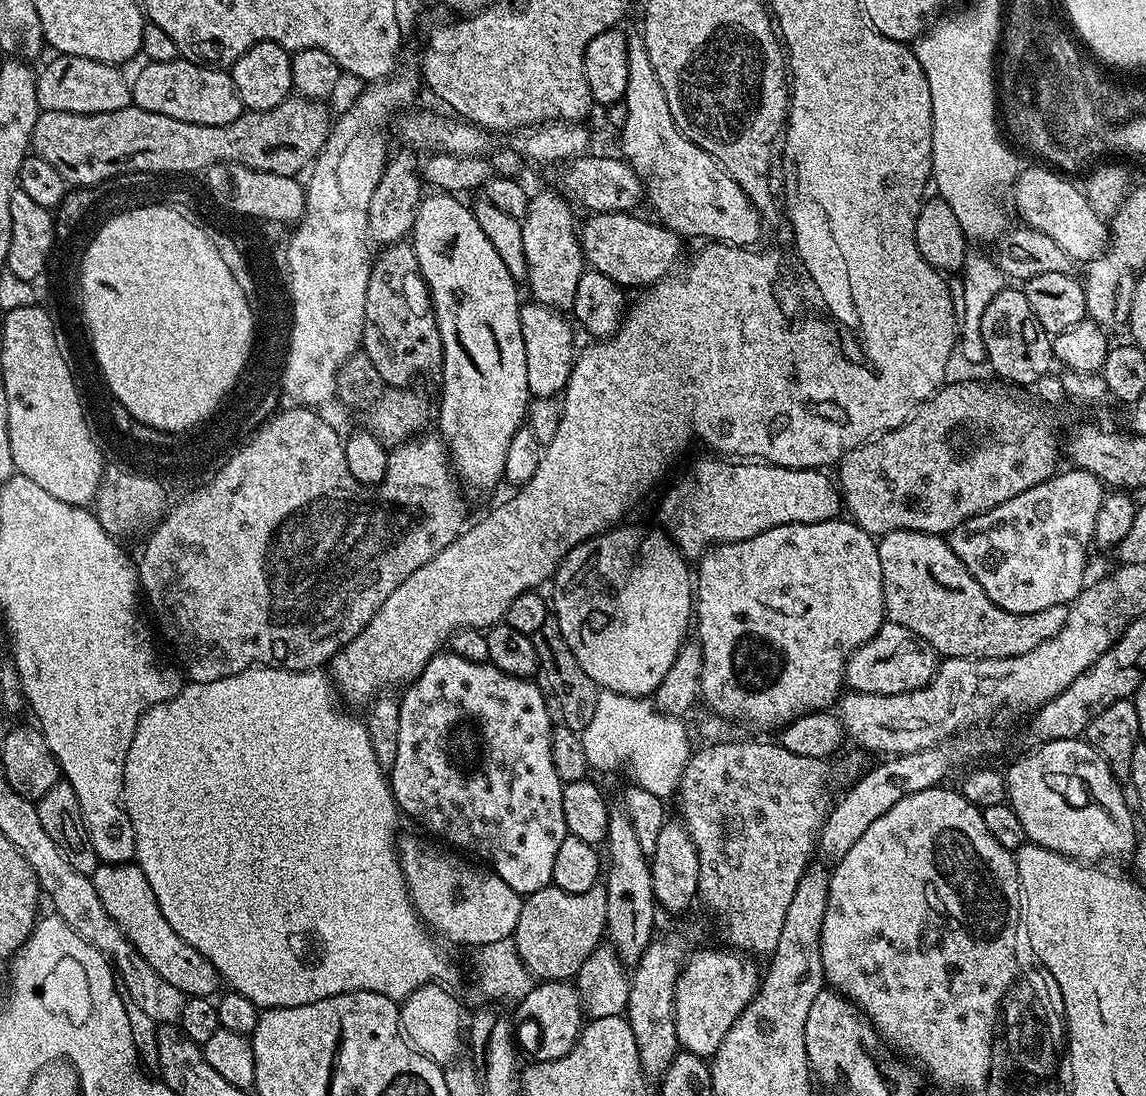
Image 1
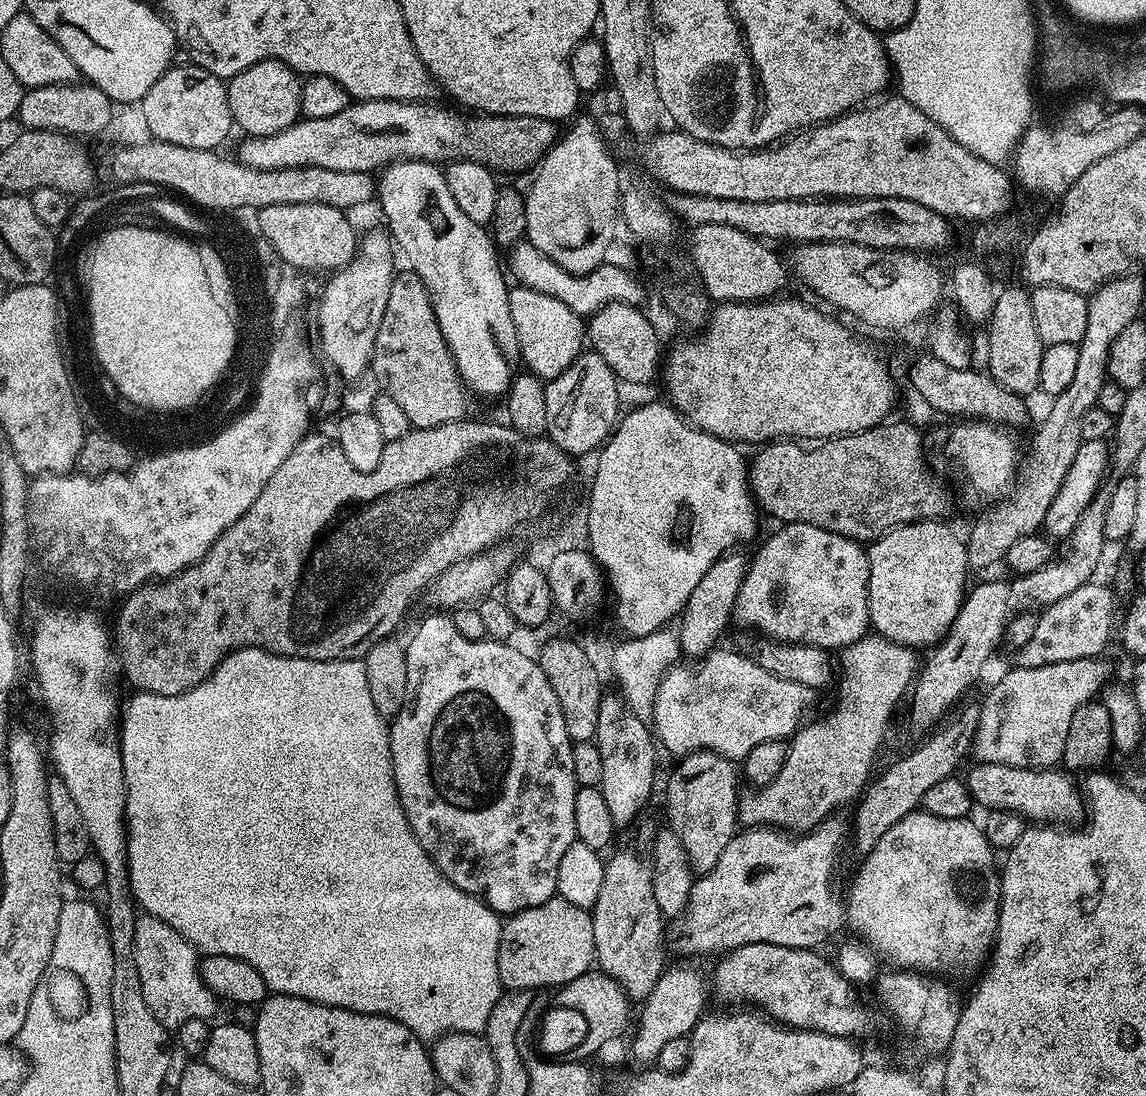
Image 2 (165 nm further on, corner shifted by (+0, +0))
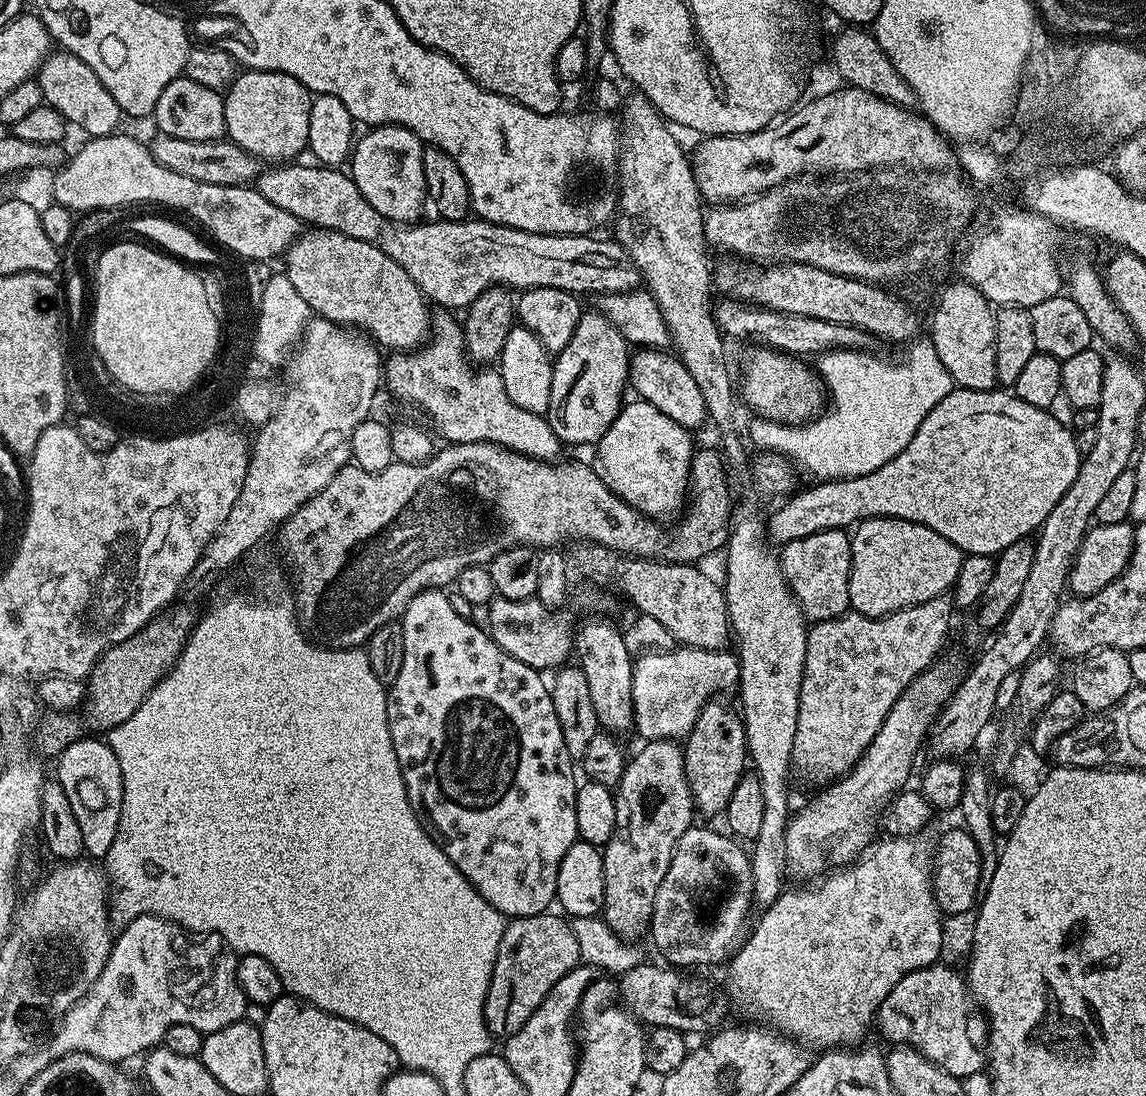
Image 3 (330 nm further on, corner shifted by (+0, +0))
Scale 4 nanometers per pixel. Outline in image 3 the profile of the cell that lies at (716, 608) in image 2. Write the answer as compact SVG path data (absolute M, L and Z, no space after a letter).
M953 387L952 392L922 418L922 426L918 426L906 450L890 458L886 466L878 466L878 470L870 474L852 476L849 480L813 483L813 488L805 492L793 491L787 499L777 503L780 505L776 513L766 520L767 539L773 545L783 546L826 530L848 530L861 520L879 516L926 526L970 556L982 554L995 558L1006 546L1029 539L1046 522L1050 510L1058 506L1062 494L1074 486L1082 457L1074 432L1065 421L1063 424L1058 417L1051 416L1053 413L1047 408L1022 402L1022 398L1011 391L998 391Z

